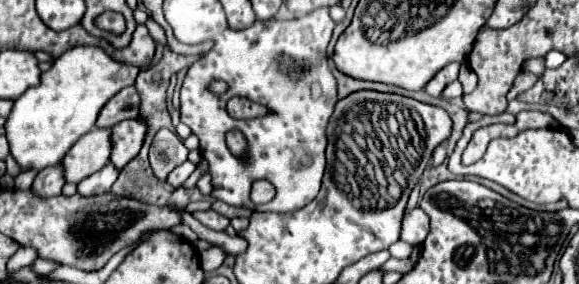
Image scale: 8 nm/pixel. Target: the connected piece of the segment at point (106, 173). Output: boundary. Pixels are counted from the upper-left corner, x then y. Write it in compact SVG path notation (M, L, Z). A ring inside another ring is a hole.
M111 164L103 166L99 172L87 176L85 180L81 180L77 184L77 194L81 196L93 196L93 194L105 194L109 192L109 188L113 186L113 182L117 180L119 176L119 170L113 168Z

